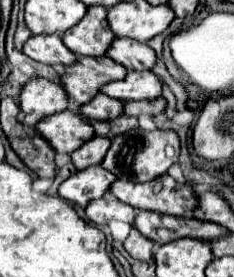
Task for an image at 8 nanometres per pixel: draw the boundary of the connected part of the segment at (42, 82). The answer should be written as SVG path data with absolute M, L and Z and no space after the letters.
M33 78L21 88L19 108L23 112L21 124L33 126L41 118L63 112L67 108L67 94L65 90L45 78Z

